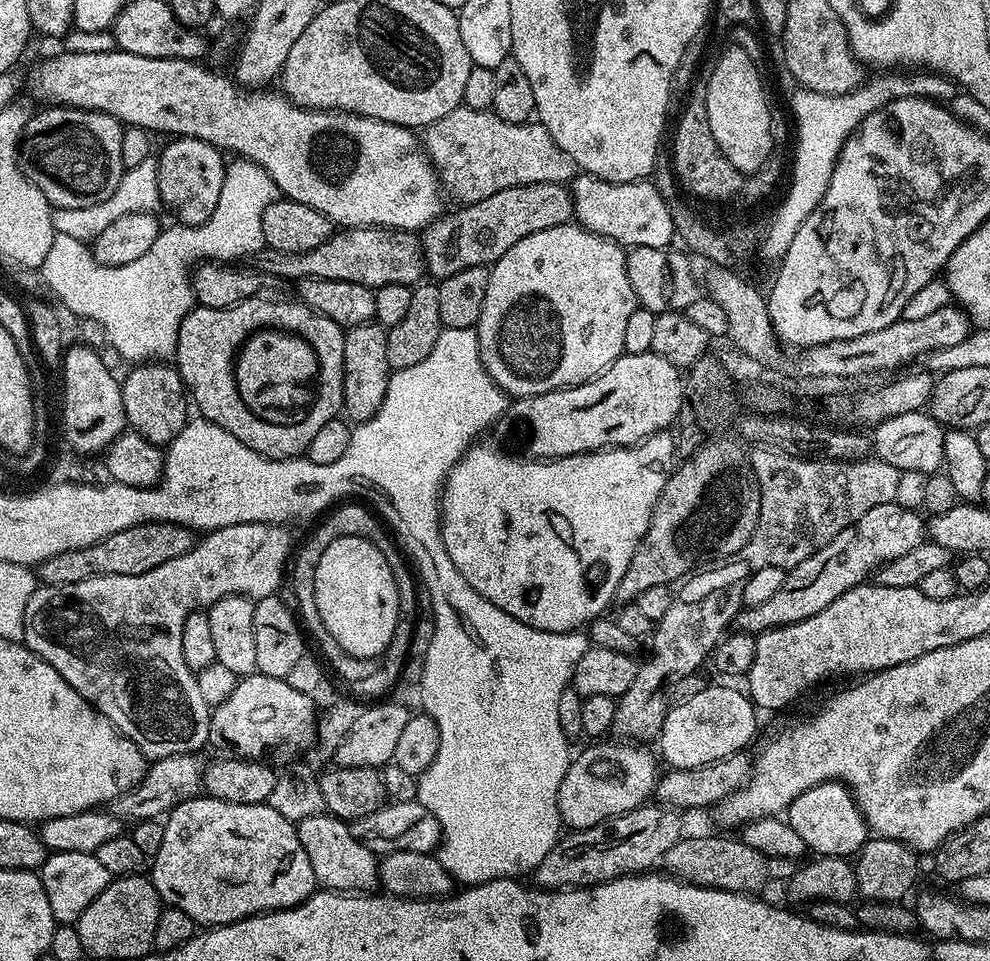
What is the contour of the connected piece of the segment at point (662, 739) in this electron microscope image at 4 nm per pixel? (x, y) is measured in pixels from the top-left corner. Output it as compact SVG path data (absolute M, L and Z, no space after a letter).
M733 688L728 692L712 692L712 696L699 696L697 691L693 691L692 695L696 700L690 695L687 697L692 704L689 704L686 698L679 701L684 706L684 708L680 706L680 712L675 712L672 707L667 709L672 720L665 718L658 737L661 752L659 755L661 757L664 755L672 768L702 766L706 762L721 760L747 749L747 744L751 742L752 735L756 732L756 715L758 715L751 699L744 704L748 696L740 700L744 693Z

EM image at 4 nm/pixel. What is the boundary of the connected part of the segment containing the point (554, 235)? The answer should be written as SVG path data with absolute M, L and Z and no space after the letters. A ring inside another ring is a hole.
M569 222L522 238L522 242L510 246L510 250L506 250L506 254L502 254L502 258L491 265L488 273L488 285L486 286L486 302L482 302L482 314L478 318L474 331L478 338L480 357L484 363L484 368L492 380L509 397L527 398L541 396L547 392L567 388L574 384L583 384L584 381L592 379L593 376L599 376L625 351L624 339L628 336L628 323L631 322L635 312L638 312L638 301L628 277L628 257L625 249L614 240L607 240L604 236L587 232L585 228Z

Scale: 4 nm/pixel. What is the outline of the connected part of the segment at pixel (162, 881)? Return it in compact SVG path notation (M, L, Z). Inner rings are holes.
M201 794L191 800L183 800L176 805L171 812L167 813L163 821L164 833L162 834L162 846L156 851L151 861L152 872L150 879L152 885L158 890L161 901L165 905L181 908L190 914L200 926L215 926L217 924L232 924L235 920L244 920L247 916L254 916L258 912L272 912L277 908L292 908L295 904L308 899L313 892L317 891L318 885L314 878L314 870L310 866L310 858L306 858L306 850L302 850L302 842L296 833L297 825L287 820L278 810L274 810L266 802L263 804L235 804L225 800L216 800L213 796Z

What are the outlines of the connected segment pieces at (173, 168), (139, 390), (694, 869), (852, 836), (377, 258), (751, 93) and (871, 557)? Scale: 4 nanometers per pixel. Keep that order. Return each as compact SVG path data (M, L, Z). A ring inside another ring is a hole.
M182 136L169 139L164 153L156 160L158 190L161 205L176 215L175 219L185 225L199 225L207 222L218 205L222 191L226 160L220 156L221 149L204 140Z
M168 362L137 363L128 369L128 377L123 377L120 386L127 427L152 444L171 444L190 419L190 400L186 395L184 379Z
M688 836L674 842L666 850L662 864L671 875L689 883L700 884L704 888L722 888L727 892L756 894L764 880L769 879L768 857L763 856L754 846L732 836Z
M829 782L818 784L806 790L802 795L794 798L794 802L786 810L786 819L794 830L798 830L798 838L802 838L805 849L811 850L816 856L847 856L859 853L865 840L869 839L870 829L860 808L856 805L856 798L843 783Z
M348 226L343 230L333 231L325 244L314 246L314 250L305 252L283 252L265 247L259 253L263 271L269 277L281 276L284 280L299 282L306 278L334 278L342 282L358 282L370 289L378 289L387 284L406 284L415 286L425 279L424 245L415 231L403 228L381 228L379 226Z
M728 48L714 61L716 64L706 92L706 111L714 140L737 171L758 172L768 164L768 155L772 152L772 112L768 109L764 80L751 54L744 48Z
M900 502L874 506L874 510L866 510L858 522L842 530L804 562L793 567L785 575L781 588L766 602L753 608L742 607L735 616L735 627L741 632L759 634L810 618L826 610L826 606L842 594L865 583L870 570L879 569L882 564L898 558L925 540L926 520L923 515L920 517L912 508L903 508Z

